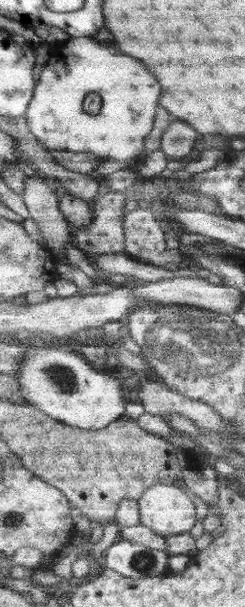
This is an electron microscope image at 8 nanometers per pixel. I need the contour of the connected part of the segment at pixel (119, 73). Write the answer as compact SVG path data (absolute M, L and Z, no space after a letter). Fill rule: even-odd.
M95 37L70 39L59 53L52 54L43 68L35 97L27 112L27 125L30 131L48 151L90 152L102 156L104 165L93 172L95 177L116 173L120 169L138 170L148 159L146 137L154 131L154 119L162 97L162 85L146 69L142 61L140 63L126 63L126 61L140 61L140 59L132 59L130 55L124 55L116 47L102 45ZM90 93L100 93L104 97L98 115L88 115L84 109L84 99Z

